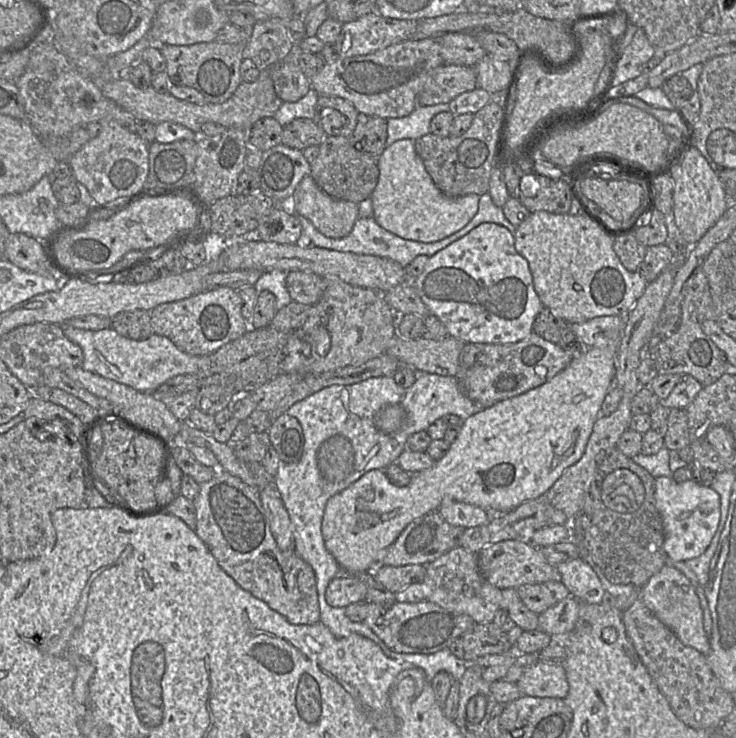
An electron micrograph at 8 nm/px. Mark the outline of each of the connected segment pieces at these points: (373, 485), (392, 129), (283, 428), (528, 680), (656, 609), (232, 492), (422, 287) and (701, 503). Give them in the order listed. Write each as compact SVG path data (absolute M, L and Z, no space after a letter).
M607 344L586 348L584 351L575 354L570 363L562 371L544 384L520 395L499 401L493 406L485 408L468 417L464 420L458 436L450 444L450 448L445 456L435 461L432 467L413 473L408 485L402 487L396 486L389 481L383 469L372 469L351 484L348 488L330 497L326 503L321 527L326 549L333 555L344 572L351 575L357 575L363 572L373 571L378 565L385 565L380 564L382 552L397 539L408 524L429 512L437 511L445 499L479 506L490 515L506 514L517 508L523 502L544 495L562 475L563 471L575 464L582 457L585 451L593 425L600 416L600 409L603 400L612 385L615 385L614 355L617 348L618 344Z
M441 103L429 106L417 106L408 116L387 120L386 147L402 139L416 140L430 133L432 118L449 110L449 104Z
M287 413L282 414L270 426L268 435L281 461L300 461L304 451L304 434L295 417Z
M539 660L517 680L522 695L564 699L568 693L565 669L561 664Z
M664 565L639 589L639 599L684 645L698 650L705 656L708 655L710 642L703 626L699 597L689 579L676 567Z
M218 471L213 479L200 484L200 492L193 501L196 509L195 532L206 544L219 566L242 589L265 602L290 624L313 625L318 623L320 614L314 571L294 550L282 551L278 547L258 493L256 486L245 484L241 479L227 472Z
M481 223L469 233L429 257L423 272L412 280L422 301L445 326L448 334L463 343L511 344L525 339L542 308L534 289L528 261L515 249L514 236L504 226Z
M672 477L655 478L655 502L664 530L664 551L673 561L686 561L705 552L720 522L720 496L710 486L689 479L676 482Z

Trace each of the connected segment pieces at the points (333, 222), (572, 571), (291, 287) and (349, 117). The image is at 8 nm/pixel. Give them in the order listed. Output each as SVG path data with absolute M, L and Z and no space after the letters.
M310 174L306 175L297 185L289 204L297 215L308 219L319 232L330 238L347 236L359 218L357 203L330 197L317 186Z
M581 557L559 563L556 567L560 581L581 603L600 604L604 600L606 591L599 577Z
M290 271L286 276L286 288L293 302L314 305L325 289L325 279L311 272Z
M319 96L315 121L326 136L350 137L356 128L359 112L347 100L338 96Z

